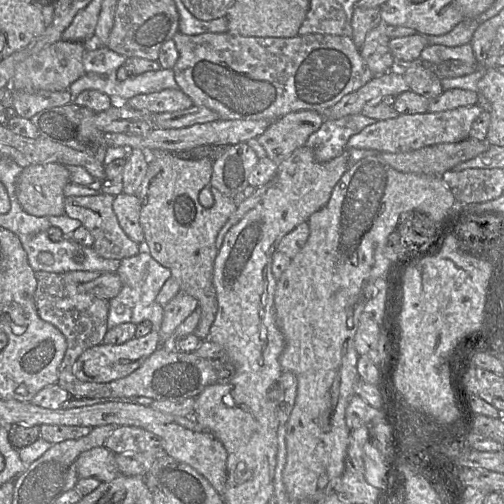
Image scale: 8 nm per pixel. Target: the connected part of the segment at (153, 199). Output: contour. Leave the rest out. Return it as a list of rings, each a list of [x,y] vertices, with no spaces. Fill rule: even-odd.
[[[164,150],[142,151],[148,168],[137,197],[141,202],[140,225],[144,234],[145,250],[154,260],[171,271],[171,277],[178,282],[180,291],[198,301],[200,320],[193,334],[202,341],[208,340],[210,327],[217,312],[216,292],[212,281],[214,261],[219,251],[215,241],[220,229],[236,210],[235,202],[211,186],[213,160],[208,158],[183,159],[171,151]],[[203,189],[209,189],[213,196],[214,203],[210,208],[203,207],[199,202],[199,194]]]

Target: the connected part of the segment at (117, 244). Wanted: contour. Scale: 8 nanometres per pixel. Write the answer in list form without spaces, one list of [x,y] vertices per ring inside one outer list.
[[[99,193],[95,196],[70,196],[64,201],[65,215],[79,220],[94,238],[93,249],[106,259],[122,260],[140,253],[139,244],[131,240],[122,230],[113,211],[115,196]]]

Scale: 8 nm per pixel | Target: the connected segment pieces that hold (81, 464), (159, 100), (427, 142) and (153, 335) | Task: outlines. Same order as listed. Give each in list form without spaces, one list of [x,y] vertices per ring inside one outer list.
[[[102,446],[81,453],[76,470],[78,479],[95,478],[100,482],[110,482],[122,475],[117,469],[115,454]]]
[[[180,88],[165,89],[150,94],[139,94],[127,100],[126,104],[152,114],[174,112],[192,107],[193,101]]]
[[[478,105],[462,106],[442,112],[399,114],[396,118],[377,120],[350,137],[346,149],[376,150],[381,153],[402,153],[440,143],[456,143],[470,137],[472,123],[483,113]]]
[[[151,331],[140,338],[118,345],[98,344],[85,350],[73,365],[74,376],[82,382],[107,383],[124,378],[138,369],[160,347],[159,332]]]

